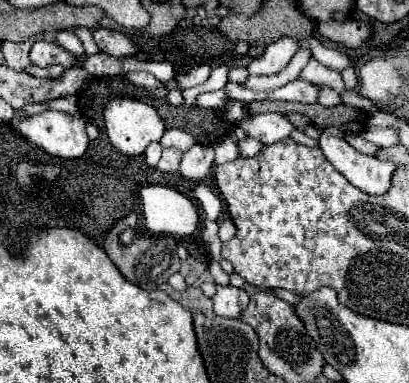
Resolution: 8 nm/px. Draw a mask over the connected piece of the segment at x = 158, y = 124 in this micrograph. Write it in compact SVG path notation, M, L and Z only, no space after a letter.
M112 97L104 105L104 125L106 125L106 133L110 137L110 143L126 155L142 155L146 151L146 147L152 141L160 141L166 131L164 119L158 115L158 111L152 105L148 105L146 101L140 101L134 97Z

